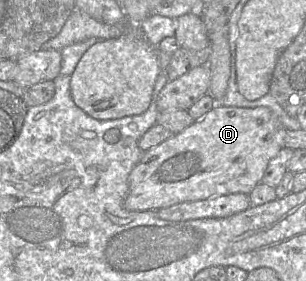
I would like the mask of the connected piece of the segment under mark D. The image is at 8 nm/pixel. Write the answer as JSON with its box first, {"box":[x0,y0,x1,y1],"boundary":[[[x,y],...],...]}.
{"box":[123,104,288,211],"boundary":[[[216,104],[204,117],[194,121],[183,131],[144,152],[142,159],[132,169],[129,175],[129,191],[124,200],[123,206],[128,211],[157,211],[161,208],[170,207],[182,202],[205,200],[212,197],[234,193],[249,194],[256,187],[256,185],[261,183],[269,161],[283,148],[284,130],[288,129],[282,126],[279,118],[267,107],[260,106],[255,108],[244,108]]]}

